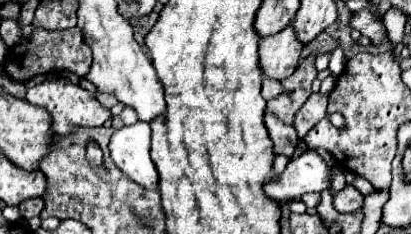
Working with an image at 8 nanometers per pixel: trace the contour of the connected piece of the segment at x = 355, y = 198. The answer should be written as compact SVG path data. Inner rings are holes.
M347 184L341 192L335 194L333 206L337 212L355 212L355 210L363 208L363 200L365 200L363 194L355 186Z

